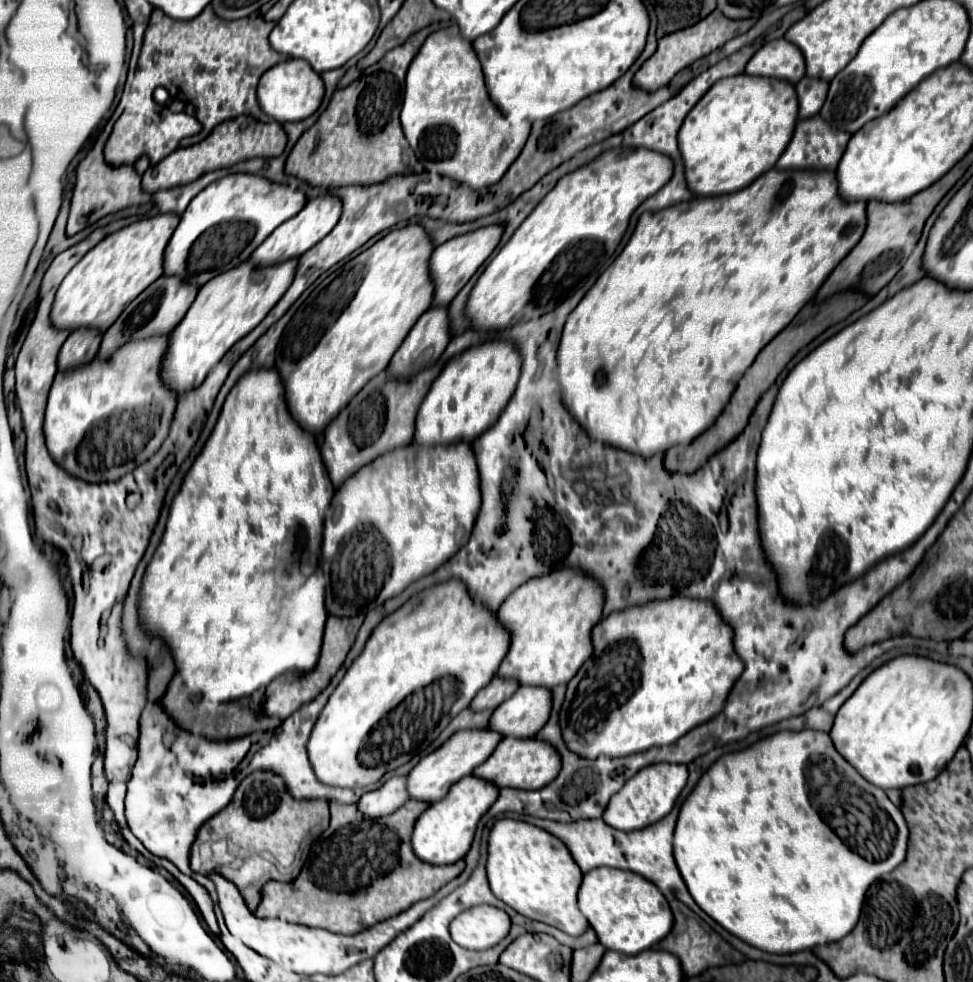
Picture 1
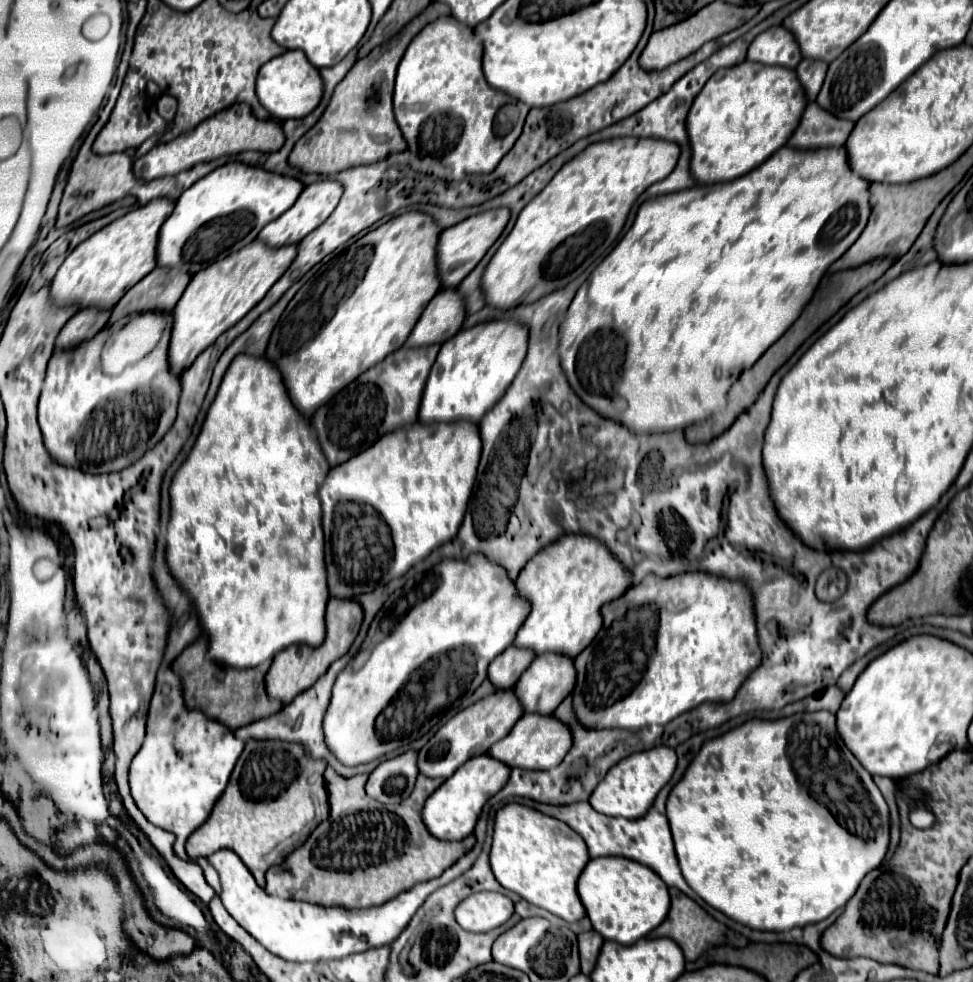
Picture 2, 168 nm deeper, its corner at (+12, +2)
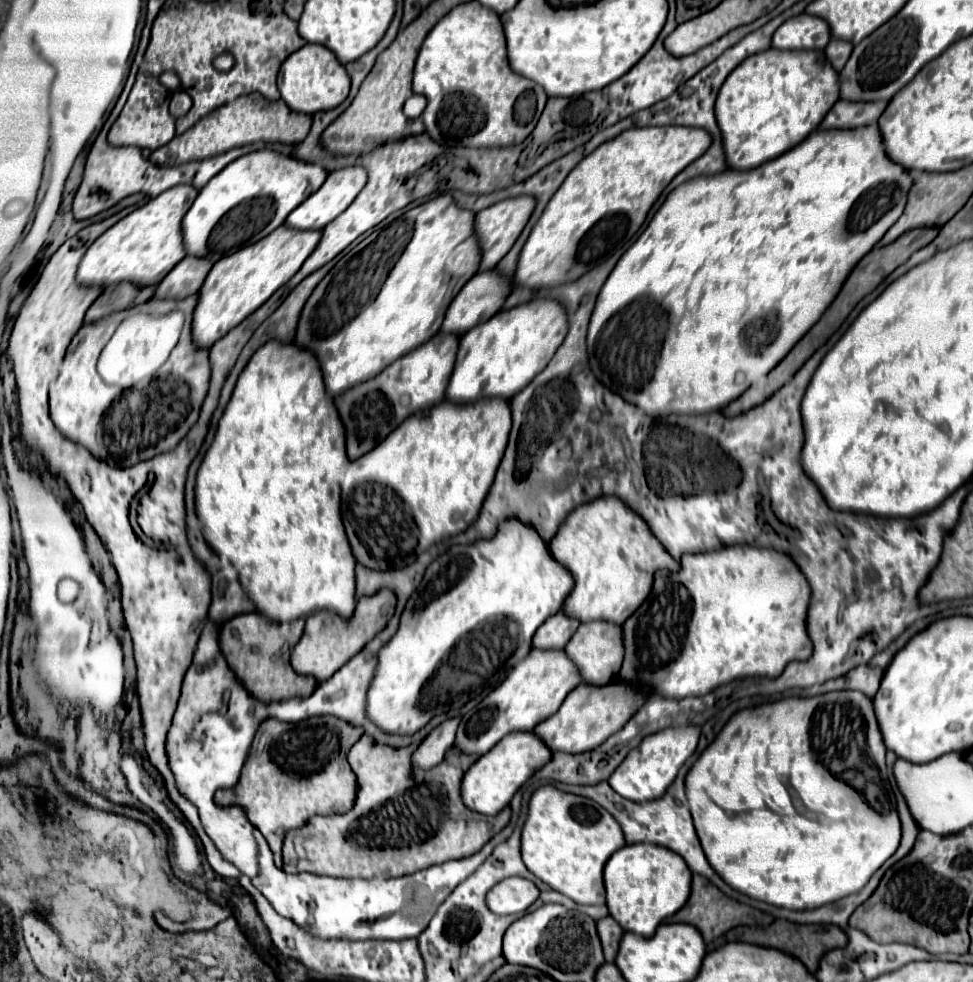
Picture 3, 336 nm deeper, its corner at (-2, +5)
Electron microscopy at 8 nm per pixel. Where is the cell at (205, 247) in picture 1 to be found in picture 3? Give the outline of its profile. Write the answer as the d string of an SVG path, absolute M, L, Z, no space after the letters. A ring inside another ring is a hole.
M270 149L238 157L210 179L186 213L182 221L186 253L218 261L234 249L238 251L264 239L278 229L286 221L288 213L308 199L326 181L326 177L328 171L324 167L292 159Z

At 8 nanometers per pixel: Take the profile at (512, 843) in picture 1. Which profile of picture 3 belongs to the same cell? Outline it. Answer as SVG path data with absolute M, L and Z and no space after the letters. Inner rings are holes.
M544 785L532 795L530 811L522 829L522 859L536 877L576 903L606 903L602 871L610 855L624 845L622 827L614 821L614 815L606 813L606 809L592 799L564 793L554 785Z

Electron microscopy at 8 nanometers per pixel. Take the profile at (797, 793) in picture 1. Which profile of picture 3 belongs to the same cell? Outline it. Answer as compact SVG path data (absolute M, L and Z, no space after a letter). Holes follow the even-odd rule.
M832 691L816 697L784 697L778 701L762 703L756 707L742 709L730 717L718 737L702 751L694 767L686 775L686 797L694 817L694 827L704 847L704 853L714 867L714 871L734 889L770 905L788 907L788 909L814 909L826 903L838 901L850 893L860 891L872 873L898 849L900 843L900 819L896 811L896 799L886 773L886 745L882 745L882 733L874 715L872 699L858 691ZM870 785L870 801L862 787Z

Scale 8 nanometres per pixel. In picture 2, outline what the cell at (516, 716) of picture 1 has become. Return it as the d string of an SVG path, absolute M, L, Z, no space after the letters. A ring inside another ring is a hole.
M548 654L548 656L540 656L536 658L528 670L520 676L520 680L512 686L514 690L514 696L518 698L520 706L524 708L524 714L528 712L536 712L536 714L552 714L556 710L556 706L572 692L574 688L574 680L576 680L576 674L574 674L574 662L566 656L554 656L554 654Z

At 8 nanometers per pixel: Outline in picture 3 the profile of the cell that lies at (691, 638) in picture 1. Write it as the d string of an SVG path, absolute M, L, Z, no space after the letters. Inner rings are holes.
M726 545L726 549L712 553L686 553L680 563L682 569L658 579L654 593L626 619L626 657L618 673L620 679L650 685L662 697L700 697L738 677L778 677L790 661L812 657L812 641L806 633L810 585L786 553L752 545Z

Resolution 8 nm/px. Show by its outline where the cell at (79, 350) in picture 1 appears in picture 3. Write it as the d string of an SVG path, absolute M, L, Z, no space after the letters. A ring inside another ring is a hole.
M118 283L118 285L108 285L104 289L104 293L92 303L92 307L86 313L84 323L92 323L96 319L102 319L110 313L116 311L124 311L128 307L134 307L138 303L148 301L158 285L150 285L150 287L140 287L134 283Z

